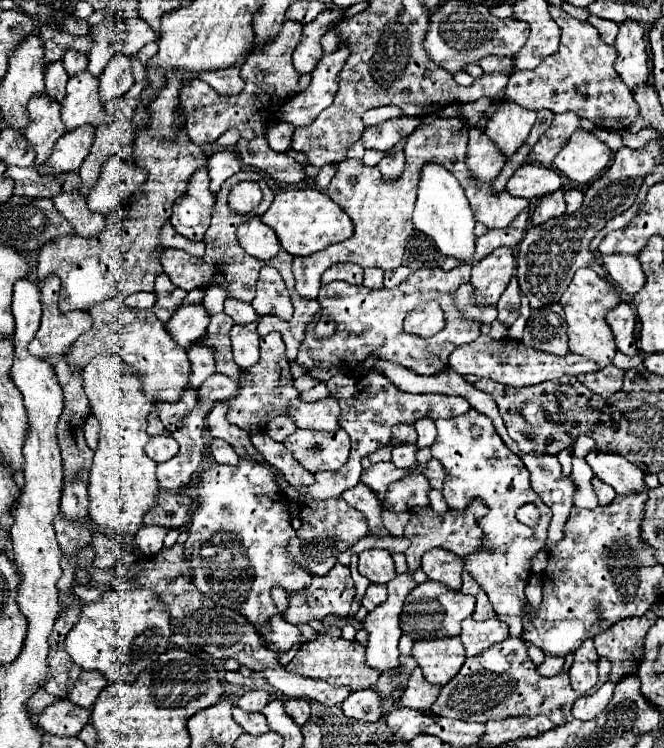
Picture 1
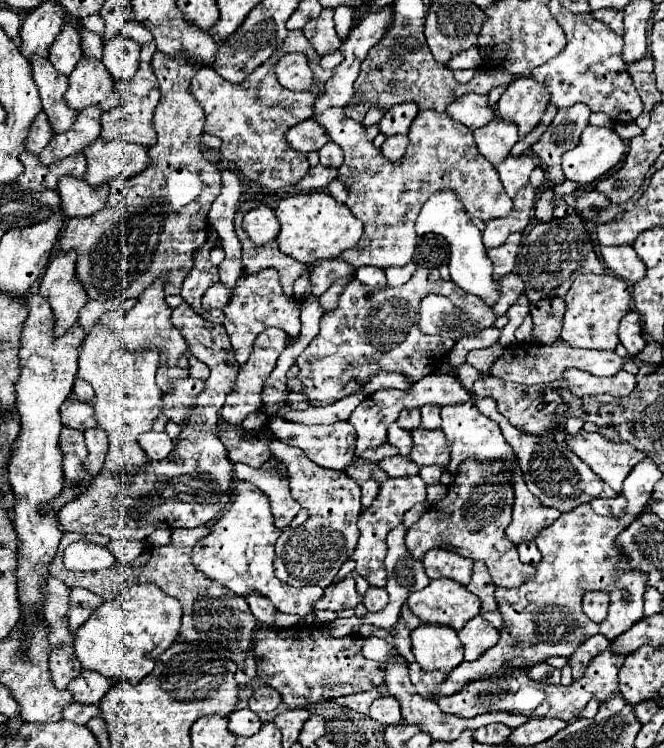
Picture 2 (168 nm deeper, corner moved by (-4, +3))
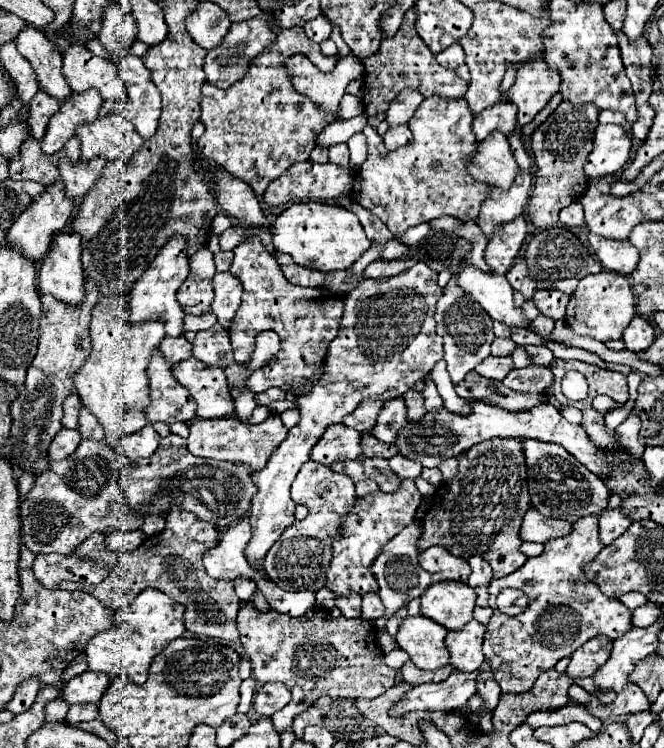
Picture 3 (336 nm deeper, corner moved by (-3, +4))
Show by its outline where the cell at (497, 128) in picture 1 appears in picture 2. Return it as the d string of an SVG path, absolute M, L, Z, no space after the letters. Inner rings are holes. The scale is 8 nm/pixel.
M517 77L501 95L497 103L497 115L503 121L511 121L519 129L519 139L531 133L549 103L547 89L541 83L535 83L531 77Z

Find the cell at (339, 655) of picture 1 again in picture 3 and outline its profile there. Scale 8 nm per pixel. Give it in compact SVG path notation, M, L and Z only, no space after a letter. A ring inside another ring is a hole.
M246 602L238 610L240 642L252 662L252 672L260 684L282 682L292 692L286 708L272 716L276 732L292 732L294 716L310 708L320 696L332 698L376 698L396 684L396 670L384 662L376 646L376 628L358 618L332 618L326 608L312 608L300 618L290 618L276 610L260 612Z

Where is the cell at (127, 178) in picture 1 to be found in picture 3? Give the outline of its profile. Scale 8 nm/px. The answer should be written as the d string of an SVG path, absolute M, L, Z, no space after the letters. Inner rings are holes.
M120 114L98 116L94 122L78 126L76 136L82 140L82 160L92 160L96 156L126 160L144 142L142 136L136 134L134 126Z

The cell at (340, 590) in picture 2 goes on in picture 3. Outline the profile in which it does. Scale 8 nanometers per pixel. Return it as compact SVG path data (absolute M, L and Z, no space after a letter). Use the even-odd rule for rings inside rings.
M336 598L336 608L344 618L360 618L360 598Z

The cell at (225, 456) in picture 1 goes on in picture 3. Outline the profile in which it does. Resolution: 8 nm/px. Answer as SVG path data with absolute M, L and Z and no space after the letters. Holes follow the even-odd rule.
M424 262L410 270L382 280L366 278L352 292L344 296L344 314L338 336L328 346L324 376L306 386L298 396L288 396L300 404L300 422L290 428L288 438L274 450L264 470L254 472L258 492L250 508L252 538L244 550L252 568L264 570L264 556L280 534L294 522L296 504L290 498L290 484L300 472L302 464L310 460L312 446L322 438L324 430L340 424L344 416L352 414L368 398L398 398L410 390L418 380L442 360L442 338L436 334L436 300L442 288L436 284L436 272L422 268Z

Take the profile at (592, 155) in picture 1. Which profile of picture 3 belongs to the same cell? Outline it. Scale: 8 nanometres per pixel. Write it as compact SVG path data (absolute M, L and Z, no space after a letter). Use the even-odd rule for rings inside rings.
M600 124L594 136L594 150L586 160L586 176L590 180L620 172L632 152L632 140L618 124Z

